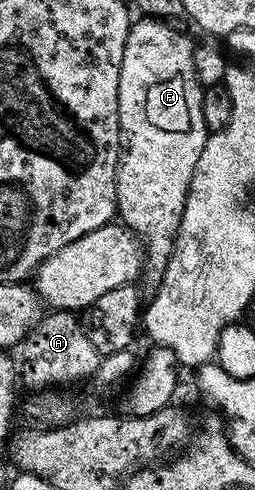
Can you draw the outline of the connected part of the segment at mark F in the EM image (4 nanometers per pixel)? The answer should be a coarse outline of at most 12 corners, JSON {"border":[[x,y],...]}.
{"border":[[129,26],[117,213],[157,283],[203,155],[194,38]]}

